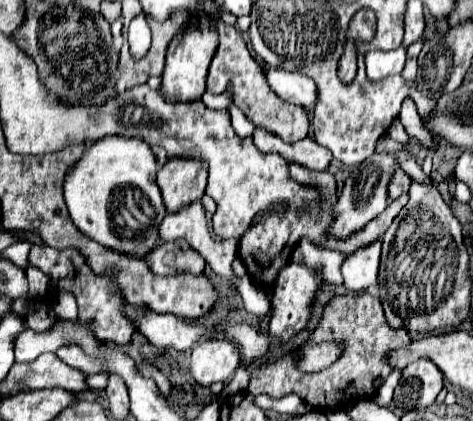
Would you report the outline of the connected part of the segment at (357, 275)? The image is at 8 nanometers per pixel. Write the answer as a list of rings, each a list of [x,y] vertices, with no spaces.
[[[375,240],[369,246],[359,248],[351,256],[347,256],[341,266],[343,286],[353,292],[361,292],[369,284],[375,284],[377,268],[379,268],[379,264],[377,264],[379,252],[381,252],[381,240]]]

